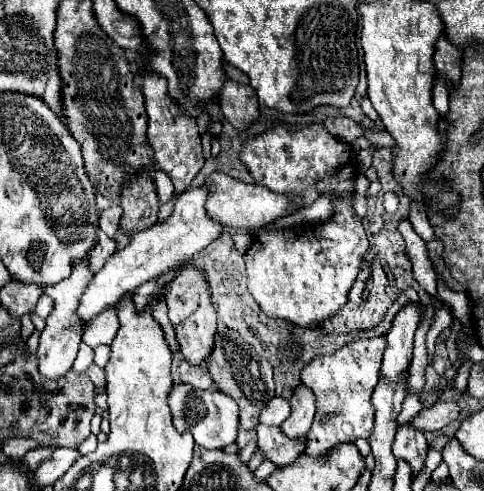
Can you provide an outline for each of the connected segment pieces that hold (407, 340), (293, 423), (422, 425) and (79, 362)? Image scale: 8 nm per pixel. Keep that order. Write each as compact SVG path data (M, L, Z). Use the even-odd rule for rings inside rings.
M408 304L396 314L394 326L386 334L386 350L380 366L380 374L386 382L400 382L400 374L410 366L414 332L418 328L418 322L420 314L416 304Z
M298 386L290 404L292 404L292 414L284 420L280 430L288 438L302 438L310 430L310 424L312 424L312 418L314 418L312 390L304 390L304 386Z
M436 402L430 408L422 408L410 420L410 426L414 426L420 432L438 432L444 426L448 426L452 420L456 420L458 412L460 408L456 402Z
M80 344L80 350L78 350L78 356L74 360L74 366L72 370L74 372L86 372L86 368L92 364L92 358L94 358L94 350L88 346L88 344Z

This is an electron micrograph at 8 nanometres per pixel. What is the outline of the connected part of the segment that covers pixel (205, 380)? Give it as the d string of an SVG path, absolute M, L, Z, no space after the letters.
M180 362L180 382L192 388L202 388L202 390L214 386L206 368L196 368L196 366L190 366L188 362Z

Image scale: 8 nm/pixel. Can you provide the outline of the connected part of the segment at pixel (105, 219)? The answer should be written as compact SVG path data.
M112 206L104 210L100 216L100 230L108 238L114 238L114 234L118 232L118 226L120 226L120 206Z

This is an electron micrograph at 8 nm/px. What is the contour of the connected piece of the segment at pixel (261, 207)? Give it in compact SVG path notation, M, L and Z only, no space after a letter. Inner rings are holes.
M214 172L206 182L210 196L206 202L208 214L216 218L224 228L236 228L236 230L256 230L264 228L284 216L290 216L298 210L298 206L288 198L286 194L272 194L272 190L258 186L258 184L244 184L240 180L234 180L222 172Z

